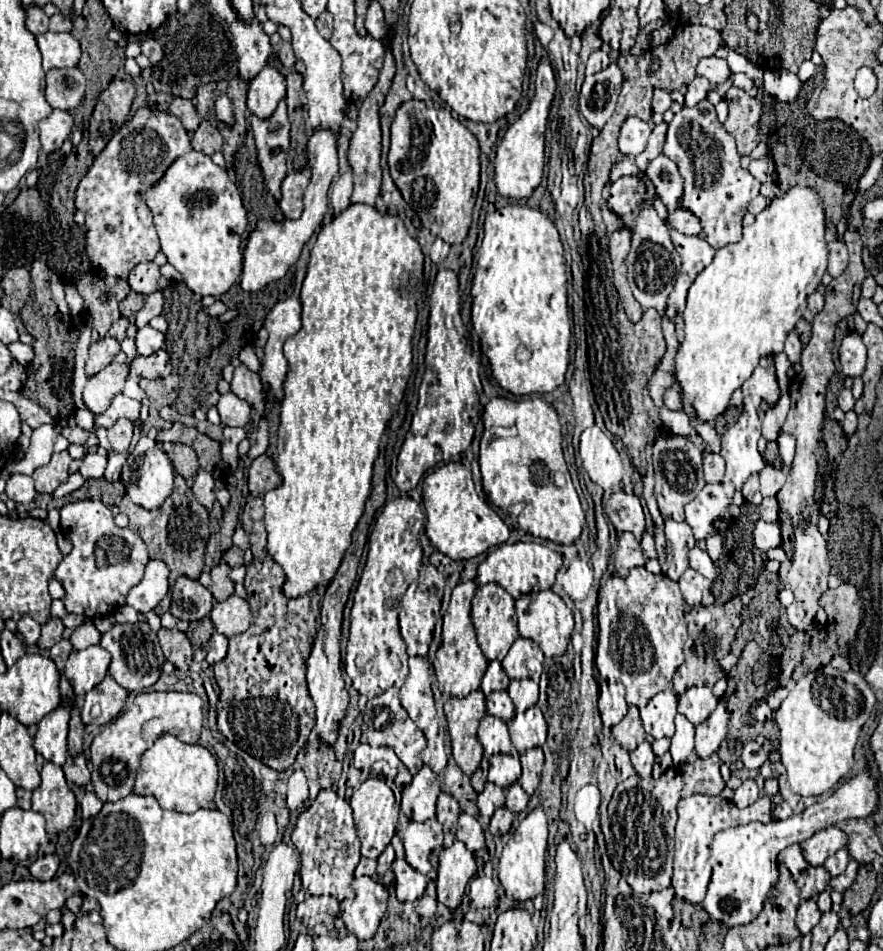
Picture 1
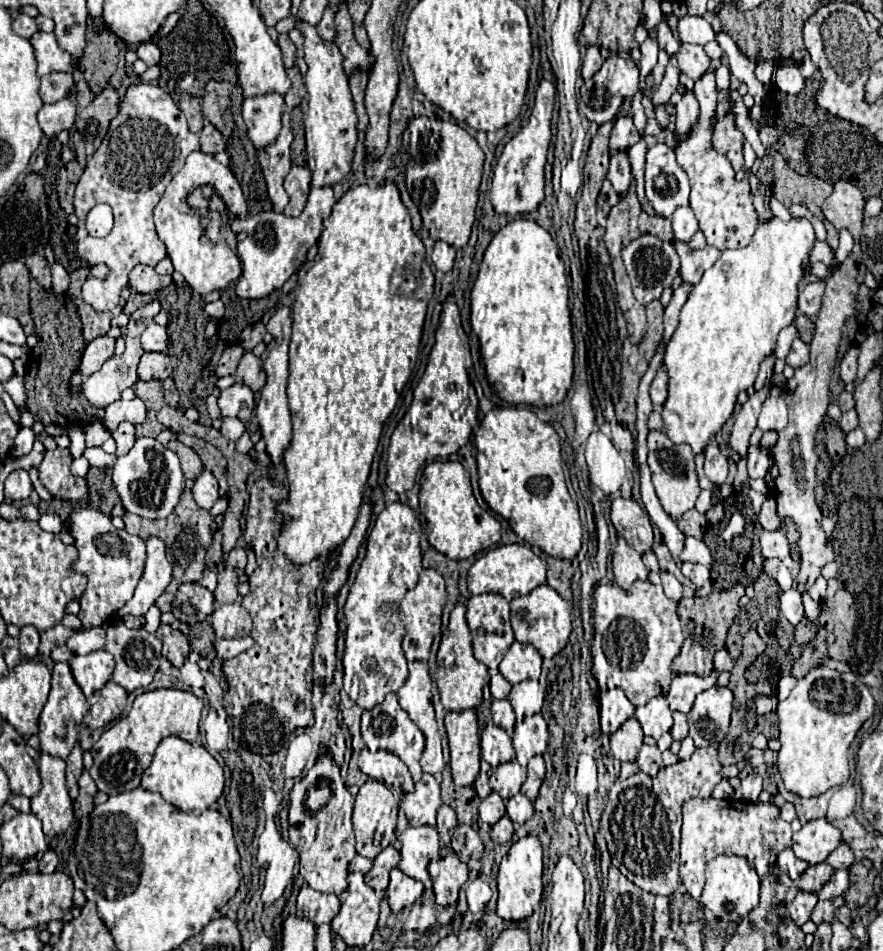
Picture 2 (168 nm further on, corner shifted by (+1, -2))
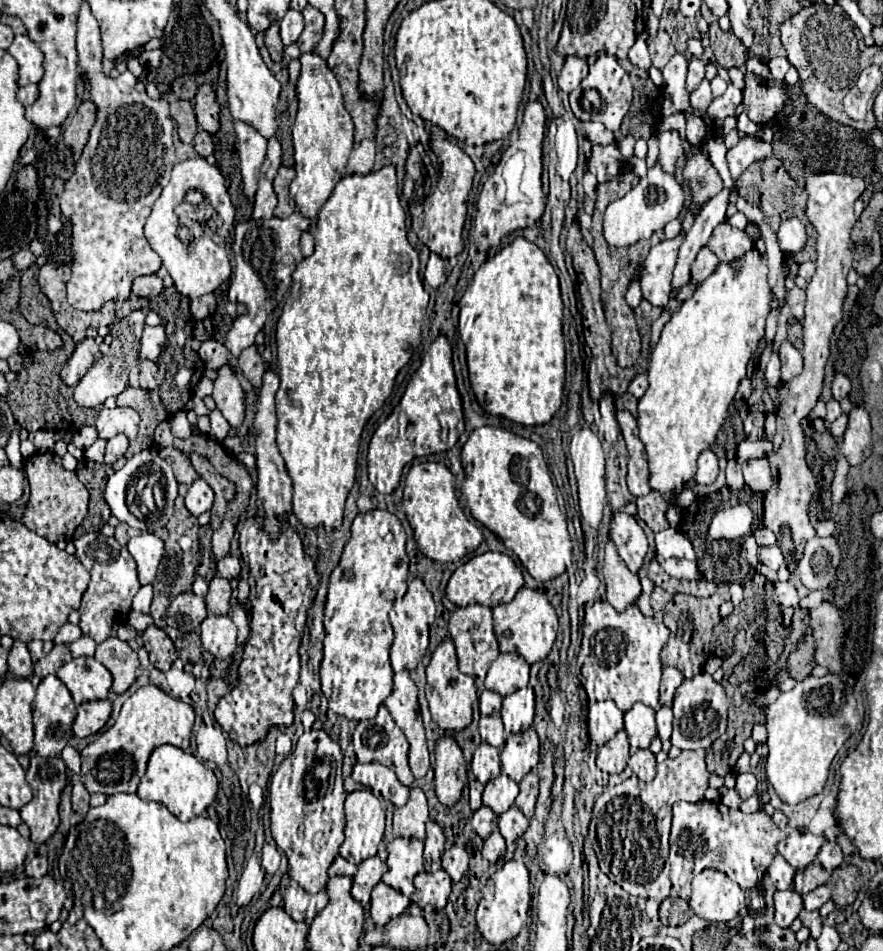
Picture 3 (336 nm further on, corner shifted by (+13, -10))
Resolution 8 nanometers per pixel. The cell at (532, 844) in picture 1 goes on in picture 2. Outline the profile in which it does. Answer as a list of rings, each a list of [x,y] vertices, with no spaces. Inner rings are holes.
[[[527,834],[521,840],[517,840],[509,854],[499,864],[499,876],[497,876],[497,888],[499,888],[499,900],[497,900],[497,914],[503,920],[523,920],[533,914],[535,906],[541,902],[543,894],[543,846],[539,836]]]

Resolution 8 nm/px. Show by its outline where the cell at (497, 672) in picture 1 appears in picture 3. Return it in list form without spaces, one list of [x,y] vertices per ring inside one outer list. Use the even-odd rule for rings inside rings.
[[[483,690],[483,694],[479,696],[481,716],[497,716],[499,710],[501,710],[501,702],[503,702],[503,698],[497,692]]]

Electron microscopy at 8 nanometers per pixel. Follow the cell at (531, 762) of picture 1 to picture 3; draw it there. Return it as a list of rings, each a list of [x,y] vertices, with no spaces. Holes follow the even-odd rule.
[[[529,772],[529,776],[525,776],[519,784],[521,792],[517,796],[517,808],[525,814],[525,818],[531,818],[533,816],[533,810],[535,810],[535,800],[537,800],[537,794],[539,794],[539,778],[537,778],[537,772]]]

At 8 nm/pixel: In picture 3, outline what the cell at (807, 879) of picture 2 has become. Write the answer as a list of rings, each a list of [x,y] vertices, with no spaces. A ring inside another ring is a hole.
[[[809,864],[803,870],[797,870],[795,874],[795,890],[803,896],[811,890],[815,890],[817,886],[825,884],[829,880],[829,872],[821,866],[821,864]]]

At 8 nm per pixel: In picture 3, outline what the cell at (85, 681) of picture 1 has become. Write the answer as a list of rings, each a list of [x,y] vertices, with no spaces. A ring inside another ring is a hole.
[[[73,658],[57,670],[61,682],[69,688],[75,704],[103,700],[111,690],[111,672],[95,658]]]

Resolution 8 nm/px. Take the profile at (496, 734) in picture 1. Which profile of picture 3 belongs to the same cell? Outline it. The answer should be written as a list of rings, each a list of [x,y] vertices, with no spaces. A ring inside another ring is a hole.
[[[481,742],[471,760],[471,772],[481,782],[487,784],[489,780],[499,776],[499,750],[491,744]]]

